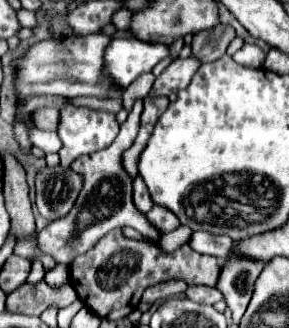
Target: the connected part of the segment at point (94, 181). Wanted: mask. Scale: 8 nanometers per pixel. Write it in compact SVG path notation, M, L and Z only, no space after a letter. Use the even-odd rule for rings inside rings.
M137 99L129 113L129 119L120 125L119 135L113 141L113 145L91 155L81 155L71 163L71 169L83 177L83 187L79 191L79 197L73 209L67 213L67 217L61 217L49 223L37 235L39 249L43 253L49 253L57 263L69 265L73 257L77 257L77 253L85 253L85 249L91 249L103 235L125 225L137 229L147 239L153 239L153 241L161 239L161 231L149 225L147 215L133 205L133 179L123 167L123 153L133 145L139 133L141 111L143 111L143 101Z

